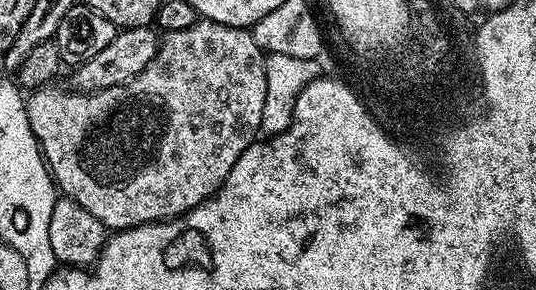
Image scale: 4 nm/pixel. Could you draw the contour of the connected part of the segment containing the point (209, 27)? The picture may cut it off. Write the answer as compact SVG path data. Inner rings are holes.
M201 19L189 28L193 30L193 53L199 51L201 55L209 55L213 67L217 65L227 75L227 85L235 85L233 95L237 97L237 107L235 115L231 115L233 123L123 123L133 111L133 99L141 103L139 77L135 77L130 83L102 91L74 93L72 90L64 91L58 85L50 85L36 88L28 96L25 108L31 133L35 133L37 144L45 156L45 166L49 168L54 184L64 196L58 198L51 209L49 226L51 253L58 264L92 268L101 256L101 250L105 248L105 227L109 227L110 232L126 231L144 223L176 219L199 206L204 199L213 198L227 173L234 167L235 161L250 144L256 142L260 134L263 103L267 96L264 73L266 56L244 27L228 27L209 19Z

